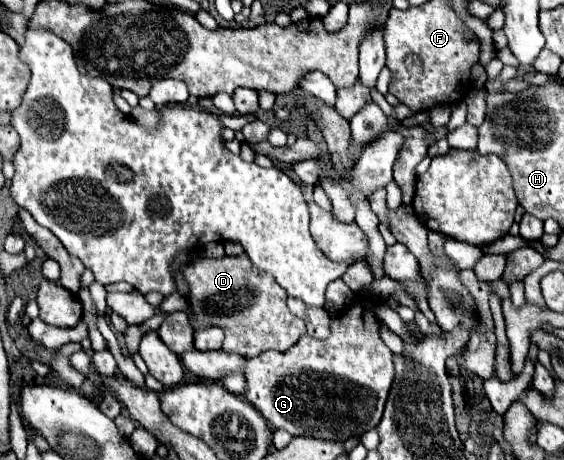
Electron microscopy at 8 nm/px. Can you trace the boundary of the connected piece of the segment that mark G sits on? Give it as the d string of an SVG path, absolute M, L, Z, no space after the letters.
M362 295L362 301L354 301L340 317L330 321L330 337L320 341L304 335L288 351L264 351L258 357L246 359L244 379L246 391L242 393L262 417L276 429L286 429L290 435L308 435L318 439L350 439L374 429L388 399L388 391L394 379L394 353L384 345L380 337L382 321L378 319L378 305L372 297Z

